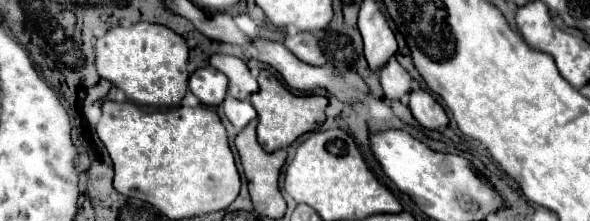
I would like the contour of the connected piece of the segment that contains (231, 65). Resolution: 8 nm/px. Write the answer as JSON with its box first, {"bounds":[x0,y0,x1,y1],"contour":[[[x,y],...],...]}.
{"bounds":[210,55,258,99],"contour":[[[212,55],[210,65],[228,77],[228,93],[234,99],[248,99],[252,93],[258,91],[258,83],[242,59],[230,55]]]}

